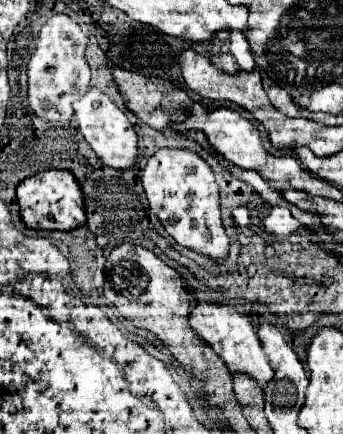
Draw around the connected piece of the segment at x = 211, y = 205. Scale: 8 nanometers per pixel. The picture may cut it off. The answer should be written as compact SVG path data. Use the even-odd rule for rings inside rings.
M161 149L149 157L143 169L143 187L151 211L159 217L165 231L181 247L193 249L223 263L229 255L229 237L221 223L219 187L211 167L189 149Z

